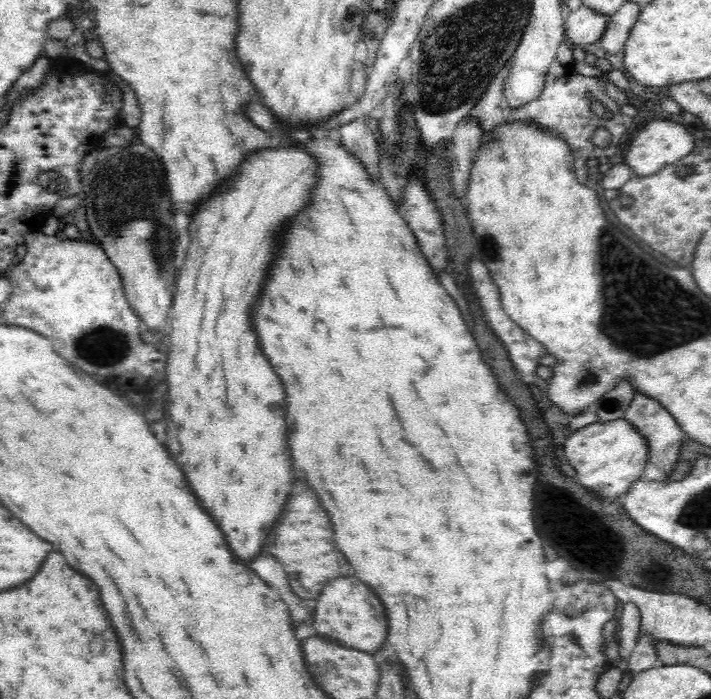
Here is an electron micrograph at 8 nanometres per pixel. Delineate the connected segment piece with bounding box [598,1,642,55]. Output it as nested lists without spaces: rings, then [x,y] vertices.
[[[626,1],[614,14],[609,15],[604,36],[598,40],[605,52],[622,54],[624,44],[630,36],[632,26],[636,24],[642,10],[642,4]]]

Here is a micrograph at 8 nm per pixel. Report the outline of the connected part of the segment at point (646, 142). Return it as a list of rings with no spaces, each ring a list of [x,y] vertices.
[[[667,119],[652,120],[636,133],[623,162],[632,168],[633,177],[650,176],[650,174],[659,172],[664,166],[676,163],[690,155],[694,145],[695,135],[686,124]]]

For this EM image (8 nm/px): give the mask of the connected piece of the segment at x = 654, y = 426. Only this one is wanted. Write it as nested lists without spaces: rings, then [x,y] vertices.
[[[634,393],[633,399],[625,410],[625,419],[644,435],[648,443],[648,462],[645,464],[642,478],[654,481],[667,481],[669,474],[675,467],[680,453],[681,443],[686,438],[683,430],[673,416],[664,408],[661,402],[644,394]]]

